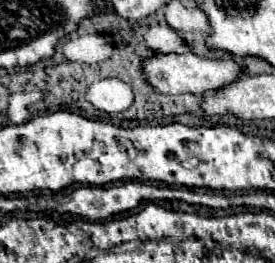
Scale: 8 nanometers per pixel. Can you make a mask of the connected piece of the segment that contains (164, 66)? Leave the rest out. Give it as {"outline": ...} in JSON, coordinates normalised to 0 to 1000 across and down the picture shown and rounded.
{"outline":[[[705,198],[684,205],[589,205],[582,221],[560,213],[524,243],[524,274],[538,289],[538,312],[582,342],[589,357],[749,357],[749,350],[785,350],[807,342],[815,327],[873,304],[873,274],[887,274],[895,259],[873,251],[851,228],[764,228],[764,221],[735,221],[713,213]]]}

